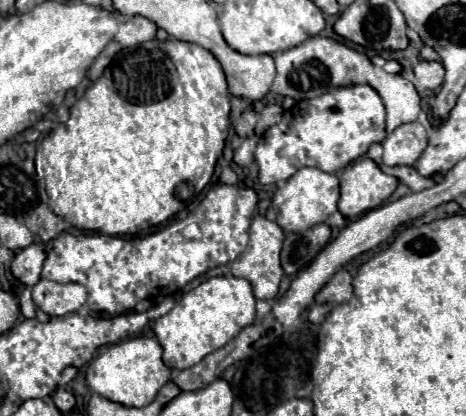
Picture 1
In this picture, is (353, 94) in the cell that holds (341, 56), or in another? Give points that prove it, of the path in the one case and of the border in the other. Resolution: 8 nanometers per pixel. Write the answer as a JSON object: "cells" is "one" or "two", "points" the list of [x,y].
{"cells":"two","points":[[296,102],[323,95],[325,92],[333,91],[338,87],[353,84],[369,85],[382,98],[386,110],[387,134]]}

